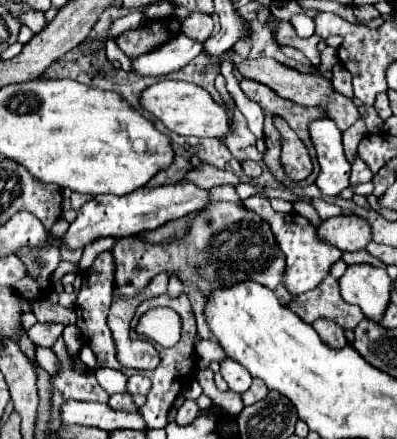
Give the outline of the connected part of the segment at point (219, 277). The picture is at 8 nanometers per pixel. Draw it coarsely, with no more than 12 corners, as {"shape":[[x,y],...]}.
{"shape":[[212,203],[182,239],[116,237],[114,295],[158,273],[210,297],[256,281],[288,307],[270,225]]}

